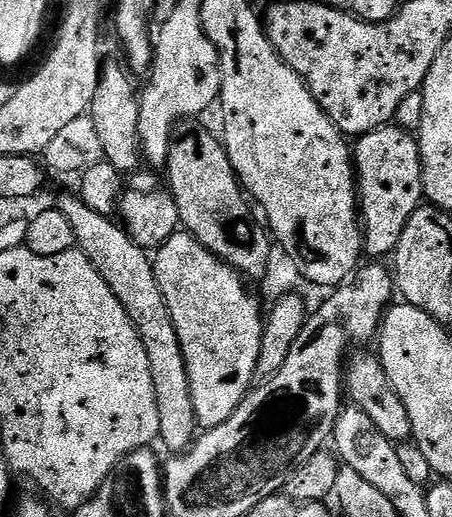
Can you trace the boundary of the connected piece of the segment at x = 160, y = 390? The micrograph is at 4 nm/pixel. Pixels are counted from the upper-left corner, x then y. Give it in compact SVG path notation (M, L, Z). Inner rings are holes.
M73 192L60 196L56 208L63 213L72 227L76 240L75 248L82 250L86 259L94 263L98 275L106 279L106 287L114 291L118 303L122 303L126 315L130 315L130 323L136 325L142 347L146 347L146 359L150 359L150 379L154 383L154 399L160 420L159 440L164 441L169 454L184 453L198 436L194 399L190 395L190 375L186 371L186 359L182 355L178 331L174 331L170 307L166 307L162 287L158 287L158 279L154 275L153 258L149 250L134 243L123 224L114 223L112 217L91 210Z

